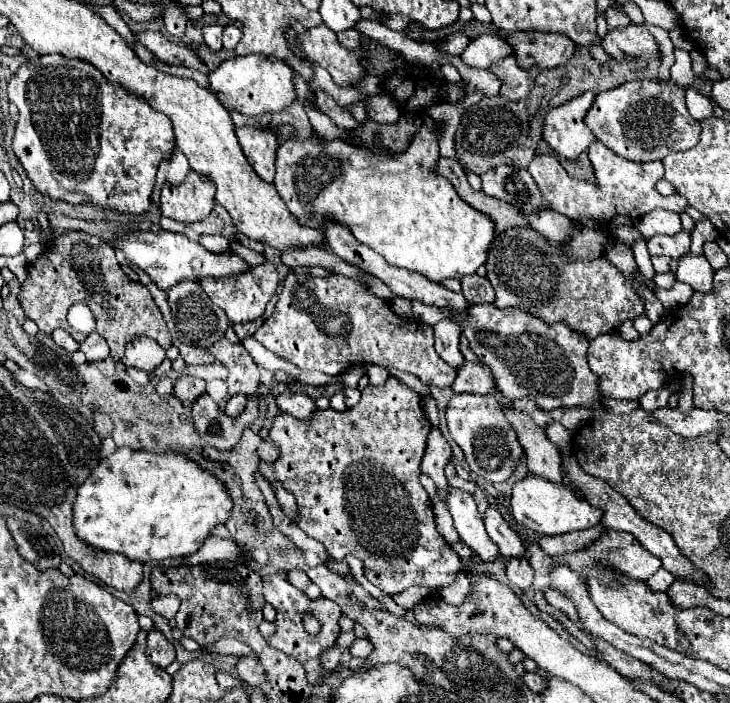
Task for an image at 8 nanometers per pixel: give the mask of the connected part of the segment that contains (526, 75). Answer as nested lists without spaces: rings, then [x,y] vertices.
[[[516,55],[502,57],[494,65],[490,65],[488,71],[500,79],[500,83],[502,83],[500,85],[500,97],[504,97],[508,101],[520,101],[520,99],[528,97],[528,93],[534,87],[536,77],[540,75],[538,67],[532,67],[532,71],[524,71],[516,63]]]

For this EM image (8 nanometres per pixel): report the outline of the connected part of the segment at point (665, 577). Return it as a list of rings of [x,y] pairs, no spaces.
[[[658,569],[646,583],[652,591],[668,591],[668,587],[674,583],[674,575],[666,569]]]

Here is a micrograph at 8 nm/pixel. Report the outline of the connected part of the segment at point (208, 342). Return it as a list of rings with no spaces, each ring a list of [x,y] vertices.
[[[176,283],[176,287],[172,287],[168,291],[168,303],[172,307],[172,317],[176,323],[176,333],[180,337],[180,341],[184,345],[194,345],[194,347],[212,347],[220,337],[224,337],[224,331],[228,327],[228,317],[226,313],[216,307],[208,295],[204,291],[200,291],[198,283]]]

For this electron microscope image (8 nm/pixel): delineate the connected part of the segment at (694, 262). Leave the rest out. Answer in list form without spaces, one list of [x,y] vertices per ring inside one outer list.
[[[688,253],[688,255],[680,257],[678,271],[676,271],[678,281],[688,283],[694,291],[710,291],[712,277],[714,277],[714,271],[712,271],[708,259],[704,259],[704,255]]]

